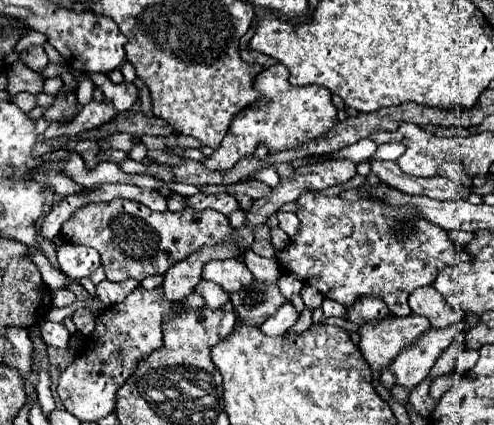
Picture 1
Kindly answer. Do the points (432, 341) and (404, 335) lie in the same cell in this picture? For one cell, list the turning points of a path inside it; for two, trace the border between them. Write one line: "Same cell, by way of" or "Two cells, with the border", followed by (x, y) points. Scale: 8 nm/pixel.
Two cells, with the border (399, 354), (399, 352), (403, 351), (403, 348), (411, 347), (411, 344), (414, 344), (415, 340), (419, 339), (419, 336), (426, 334), (433, 328)

